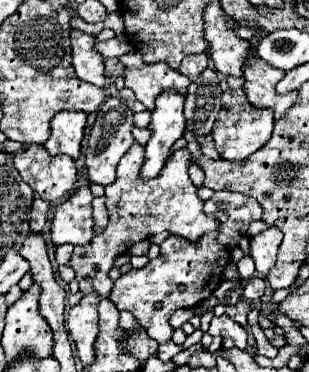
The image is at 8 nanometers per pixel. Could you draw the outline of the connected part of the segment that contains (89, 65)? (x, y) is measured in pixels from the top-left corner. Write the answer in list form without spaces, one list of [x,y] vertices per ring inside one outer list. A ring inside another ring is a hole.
[[[73,30],[71,48],[73,48],[73,68],[79,80],[85,80],[95,86],[105,86],[103,74],[103,56],[93,48],[95,36]]]

